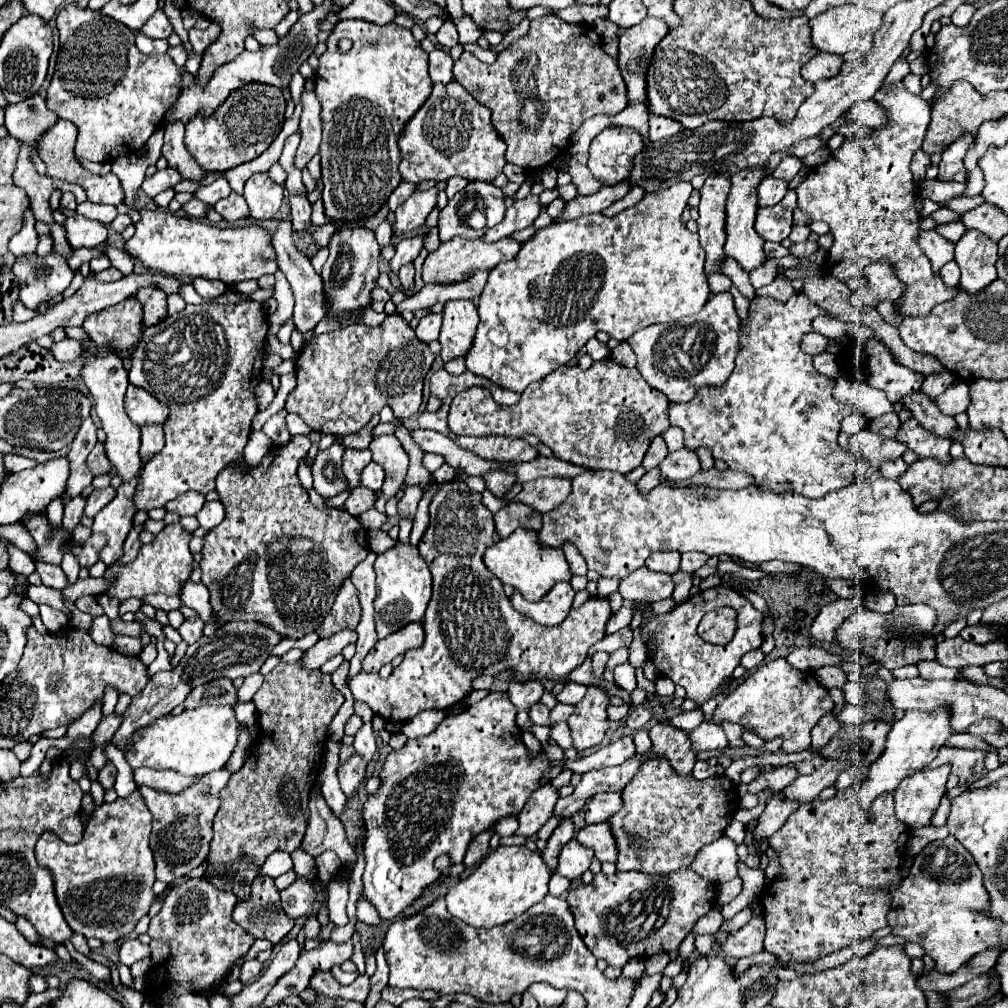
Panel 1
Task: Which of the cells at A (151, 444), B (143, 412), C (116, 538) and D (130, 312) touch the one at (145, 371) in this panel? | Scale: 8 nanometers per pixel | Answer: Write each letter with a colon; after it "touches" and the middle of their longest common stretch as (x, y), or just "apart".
A: touches (163, 444)
B: touches (154, 397)
C: touches (135, 494)
D: touches (136, 345)

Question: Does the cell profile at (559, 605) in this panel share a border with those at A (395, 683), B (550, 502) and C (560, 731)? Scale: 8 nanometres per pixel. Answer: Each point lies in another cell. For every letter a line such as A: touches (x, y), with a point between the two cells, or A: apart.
A: touches (533, 620)
B: apart
C: apart

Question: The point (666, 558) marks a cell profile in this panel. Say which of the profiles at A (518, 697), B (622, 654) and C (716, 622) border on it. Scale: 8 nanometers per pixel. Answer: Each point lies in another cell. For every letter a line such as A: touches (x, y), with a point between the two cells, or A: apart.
A: apart
B: apart
C: apart

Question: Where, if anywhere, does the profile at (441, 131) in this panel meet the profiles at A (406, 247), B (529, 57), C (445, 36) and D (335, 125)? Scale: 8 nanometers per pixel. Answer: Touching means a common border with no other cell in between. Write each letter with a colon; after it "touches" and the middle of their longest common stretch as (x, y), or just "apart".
A: apart
B: touches (490, 115)
C: apart
D: touches (403, 129)

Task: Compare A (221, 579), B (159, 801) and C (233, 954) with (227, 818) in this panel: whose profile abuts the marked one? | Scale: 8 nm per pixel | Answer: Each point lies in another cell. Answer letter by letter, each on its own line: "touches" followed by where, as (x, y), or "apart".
A: apart
B: touches (215, 816)
C: touches (221, 889)

